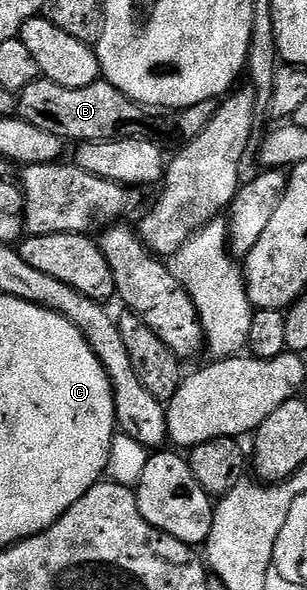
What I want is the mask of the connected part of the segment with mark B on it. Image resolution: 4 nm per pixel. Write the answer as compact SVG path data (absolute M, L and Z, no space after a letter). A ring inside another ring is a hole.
M39 76L32 84L28 84L28 88L17 91L16 97L17 117L28 124L36 124L36 128L44 128L44 132L52 132L52 136L67 143L74 142L73 144L111 142L134 135L149 138L151 142L163 142L167 147L170 145L181 148L196 140L196 136L204 132L204 128L218 111L218 102L211 100L195 106L185 106L183 110L163 113L161 109L146 106L143 102L131 102L128 96L124 96L124 92L120 92L120 88L105 80L88 84L88 88L64 88L64 84L56 84Z

